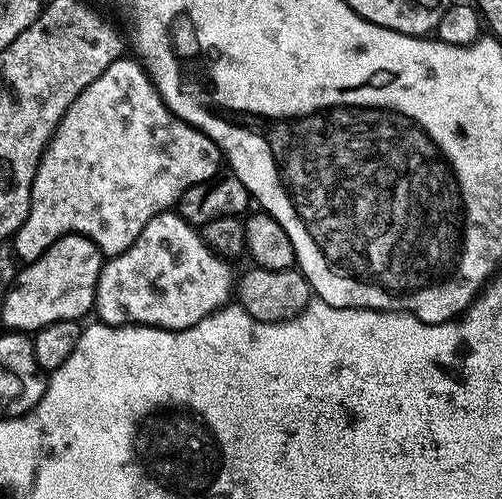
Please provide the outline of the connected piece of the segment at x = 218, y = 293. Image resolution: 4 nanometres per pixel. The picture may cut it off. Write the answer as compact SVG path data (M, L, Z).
M172 210L164 211L161 215L151 217L151 221L147 221L143 233L139 233L139 237L135 237L135 241L123 253L106 258L102 262L99 281L97 282L97 292L93 298L96 318L100 322L108 323L111 327L136 325L138 327L162 327L165 331L182 331L199 321L203 321L203 317L207 317L212 311L217 310L218 307L230 302L231 292L235 287L235 275L229 272L229 267L230 264L226 260L220 259L209 250L208 245L202 241L201 232L198 228L192 227L186 219L181 218L180 215Z

